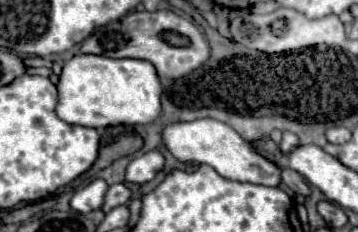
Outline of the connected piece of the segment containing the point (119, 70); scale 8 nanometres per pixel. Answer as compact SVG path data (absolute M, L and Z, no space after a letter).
M73 55L65 61L57 81L57 107L59 119L81 127L107 127L107 125L139 125L157 119L159 115L161 85L155 67L141 59L111 59L103 55Z

